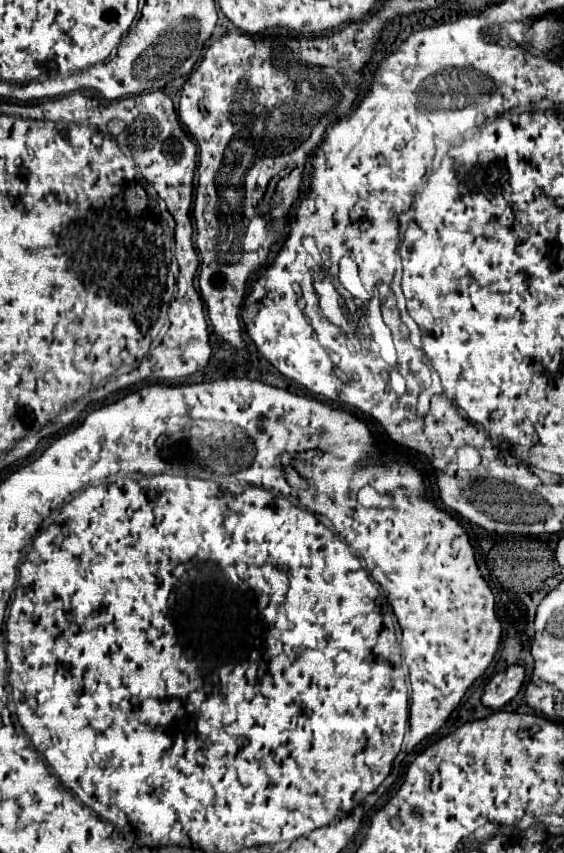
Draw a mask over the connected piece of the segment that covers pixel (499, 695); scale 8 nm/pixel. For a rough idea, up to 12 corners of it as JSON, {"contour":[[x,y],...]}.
{"contour":[[510,665],[488,681],[482,705],[500,709],[524,683],[524,667]]}

